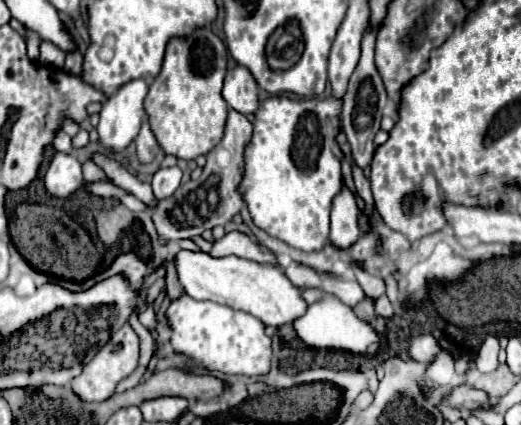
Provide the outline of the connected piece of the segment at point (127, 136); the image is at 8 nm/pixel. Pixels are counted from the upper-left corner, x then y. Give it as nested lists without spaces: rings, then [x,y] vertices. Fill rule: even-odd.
[[[131,80],[123,84],[101,108],[101,120],[97,126],[103,148],[125,150],[129,142],[139,134],[141,120],[145,116],[143,100],[149,84],[145,80]]]

